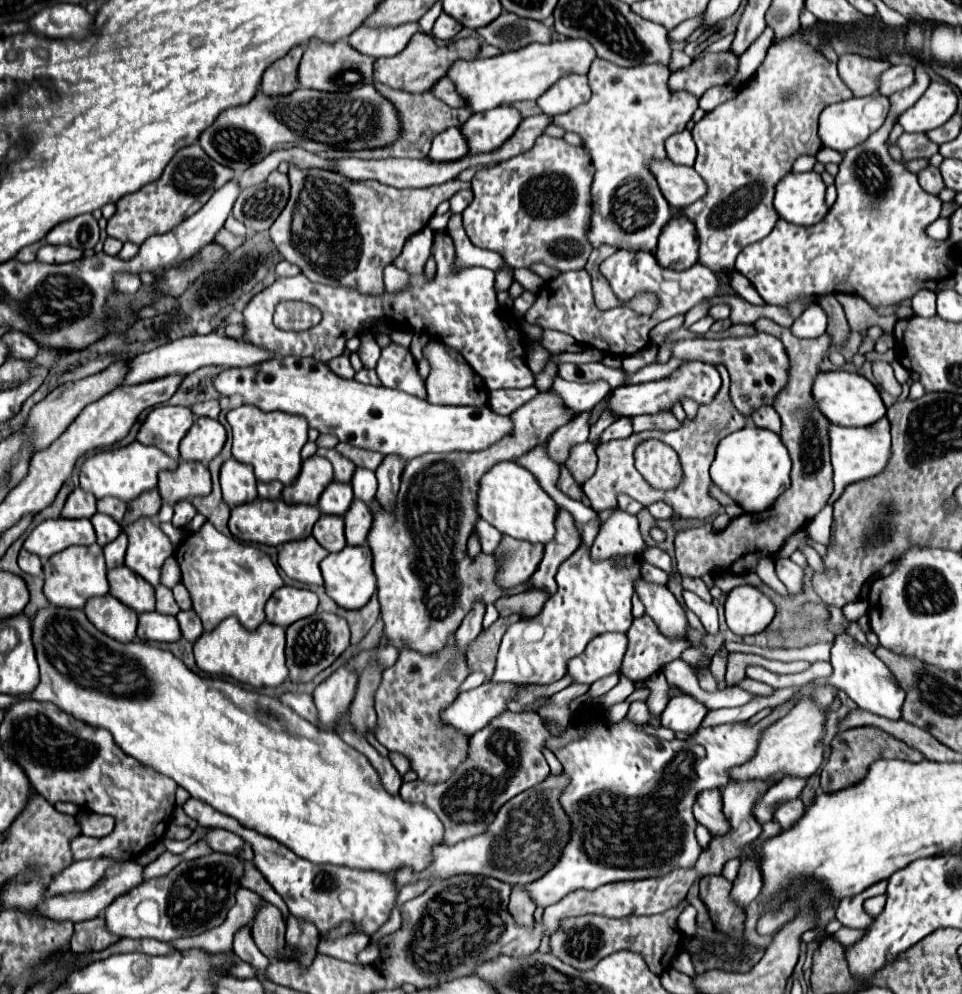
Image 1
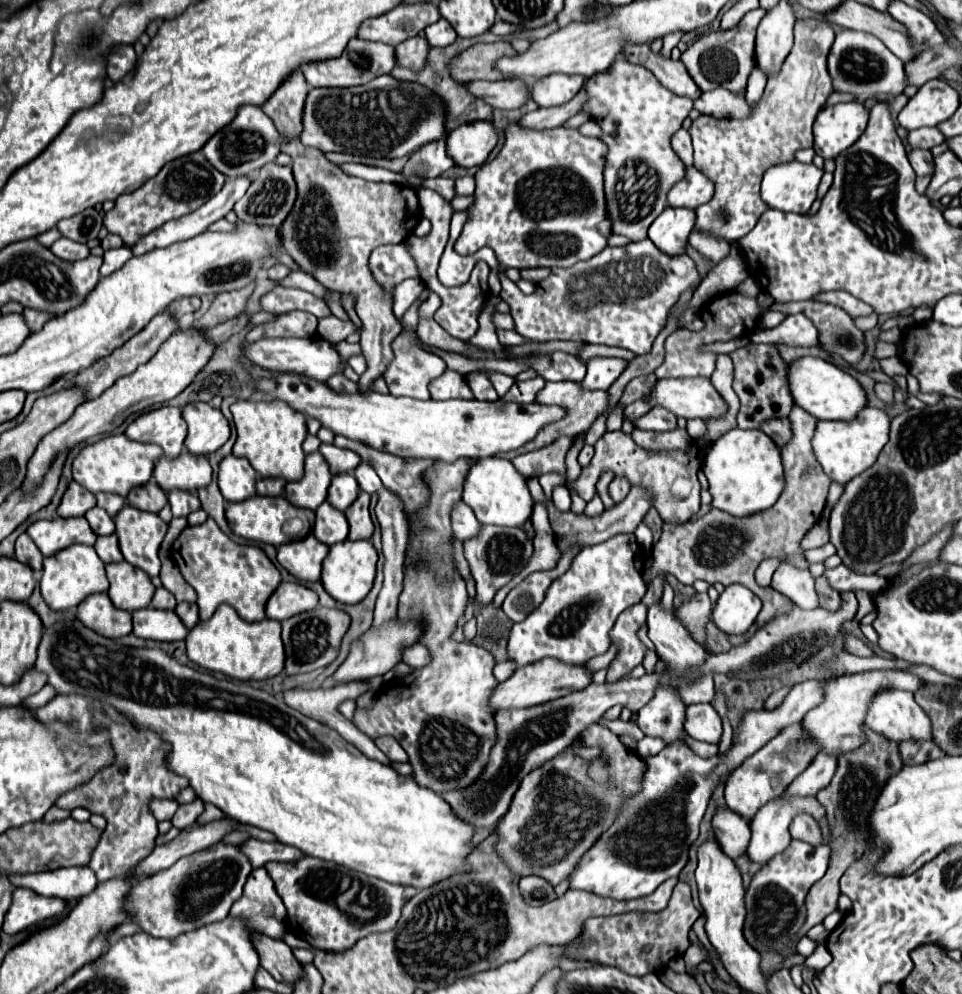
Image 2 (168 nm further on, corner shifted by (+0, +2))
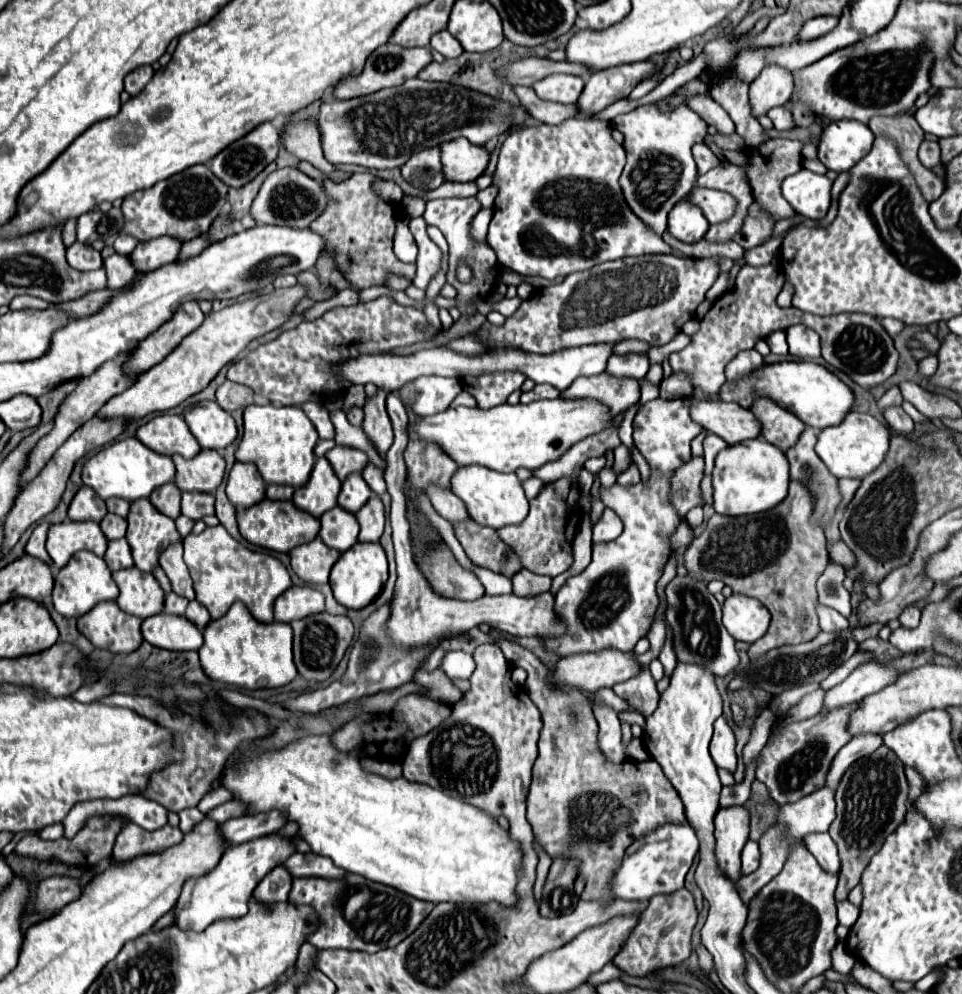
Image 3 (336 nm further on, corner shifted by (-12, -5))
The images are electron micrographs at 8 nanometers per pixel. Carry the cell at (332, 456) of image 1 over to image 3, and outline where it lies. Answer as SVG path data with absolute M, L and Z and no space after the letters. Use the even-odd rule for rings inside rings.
M334 446L326 454L326 458L340 480L344 480L352 472L362 472L364 466L368 464L368 456L364 452L356 448L344 448L344 446Z

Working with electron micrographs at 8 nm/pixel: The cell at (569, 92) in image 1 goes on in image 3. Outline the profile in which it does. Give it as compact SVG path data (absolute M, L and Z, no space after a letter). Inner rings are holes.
M556 74L548 76L540 82L536 82L532 88L542 100L552 100L560 104L576 104L578 96L584 88L584 78L582 76L570 76L570 74Z

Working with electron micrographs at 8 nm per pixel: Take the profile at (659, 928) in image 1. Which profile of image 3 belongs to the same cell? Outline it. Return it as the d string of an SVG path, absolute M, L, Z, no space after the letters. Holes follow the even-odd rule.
M686 888L668 896L654 896L648 908L642 912L640 922L626 940L624 948L614 958L614 964L630 976L646 976L660 968L682 964L692 954L692 930L696 926L696 918L698 910L692 894Z

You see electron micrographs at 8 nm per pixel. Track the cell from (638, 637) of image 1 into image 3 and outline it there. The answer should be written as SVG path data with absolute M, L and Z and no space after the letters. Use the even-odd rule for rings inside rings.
M642 668L642 672L638 676L616 684L614 692L618 696L622 696L622 700L626 700L630 704L630 708L640 712L644 718L656 710L656 704L660 698L660 694L656 690L656 682L652 680L648 668Z

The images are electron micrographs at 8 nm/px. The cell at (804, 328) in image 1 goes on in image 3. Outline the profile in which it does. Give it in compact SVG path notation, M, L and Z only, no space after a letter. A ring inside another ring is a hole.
M802 324L790 326L786 330L786 342L788 342L790 354L796 358L818 358L820 356L820 336Z

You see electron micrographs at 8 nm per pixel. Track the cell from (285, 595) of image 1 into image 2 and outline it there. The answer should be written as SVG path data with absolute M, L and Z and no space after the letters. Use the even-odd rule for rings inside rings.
M280 583L266 603L265 614L268 619L284 621L298 613L310 611L316 605L318 597L312 589L298 583Z

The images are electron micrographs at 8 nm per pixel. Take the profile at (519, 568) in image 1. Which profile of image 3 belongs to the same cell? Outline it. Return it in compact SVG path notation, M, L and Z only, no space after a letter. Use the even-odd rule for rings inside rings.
M464 520L464 524L452 524L452 528L466 556L474 564L504 574L508 578L522 570L520 558L512 552L512 548L500 542L492 528L480 526L474 520Z

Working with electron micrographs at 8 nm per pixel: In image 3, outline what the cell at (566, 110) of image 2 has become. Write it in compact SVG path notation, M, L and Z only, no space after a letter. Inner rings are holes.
M650 62L622 64L616 68L608 68L604 72L592 72L578 100L580 110L592 116L610 106L612 102L626 98L648 72L652 72Z

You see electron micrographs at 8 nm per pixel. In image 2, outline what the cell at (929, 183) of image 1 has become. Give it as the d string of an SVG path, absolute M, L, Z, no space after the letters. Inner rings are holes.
M912 149L908 153L908 159L910 159L910 165L912 165L912 169L916 171L918 177L926 177L926 175L934 173L934 157L932 157L930 151Z

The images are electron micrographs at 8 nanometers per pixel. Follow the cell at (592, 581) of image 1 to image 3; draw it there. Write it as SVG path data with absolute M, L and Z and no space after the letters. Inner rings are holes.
M650 400L640 406L636 418L634 418L634 444L644 456L644 460L650 466L650 478L648 482L640 482L632 488L624 488L620 484L614 484L612 488L602 488L598 490L598 496L604 506L614 510L624 526L624 532L612 540L612 542L602 542L592 548L592 562L588 568L576 576L570 576L566 584L558 590L556 594L556 612L558 616L568 624L568 632L560 638L550 638L546 640L548 650L558 652L560 656L570 656L570 654L580 654L580 652L600 652L602 648L616 648L622 652L630 652L640 638L644 638L654 622L654 614L658 608L658 598L656 598L656 582L662 576L664 562L668 558L666 550L670 548L670 536L676 532L680 524L678 512L672 508L672 502L668 500L668 480L672 478L672 472L680 468L680 464L690 460L690 442L704 432L700 424L696 424L690 418L690 408L688 400Z

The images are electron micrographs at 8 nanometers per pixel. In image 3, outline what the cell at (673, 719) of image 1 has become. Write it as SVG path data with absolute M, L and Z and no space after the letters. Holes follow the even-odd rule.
M720 716L714 722L714 736L710 742L710 756L716 762L716 768L724 768L728 772L736 770L736 740L732 728L726 724L726 718Z

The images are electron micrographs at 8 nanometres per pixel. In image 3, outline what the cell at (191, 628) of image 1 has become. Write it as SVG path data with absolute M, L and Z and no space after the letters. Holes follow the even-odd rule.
M192 600L192 602L188 604L184 616L186 616L188 620L192 620L198 628L204 628L204 626L210 622L210 614L208 614L208 610L206 610L200 602L196 602L196 600Z

